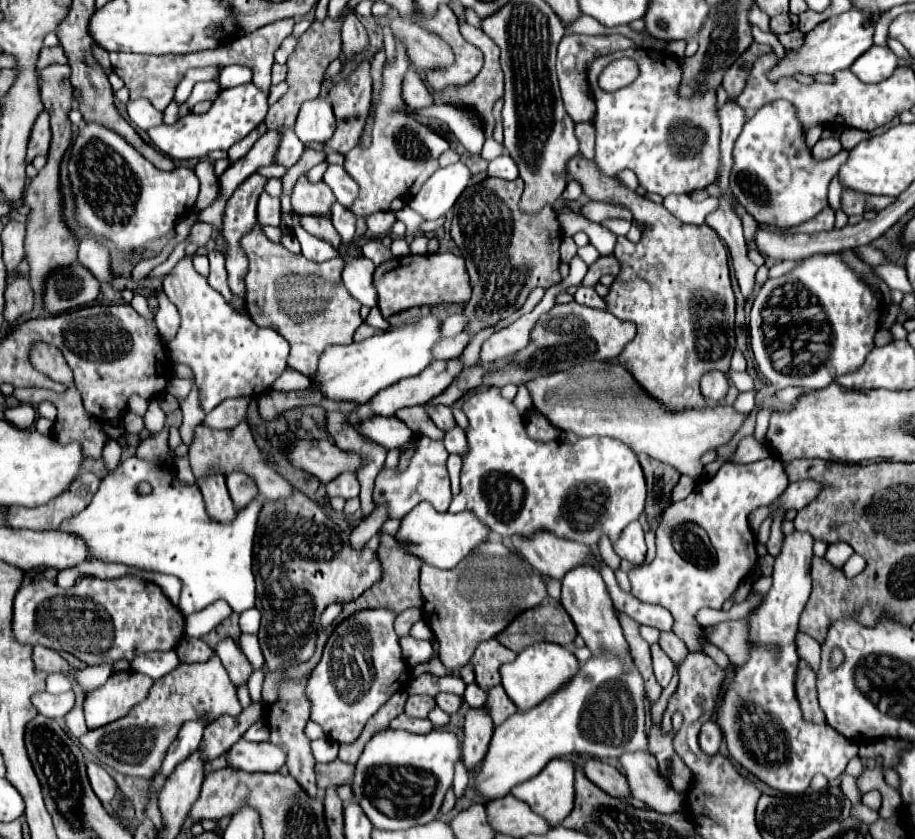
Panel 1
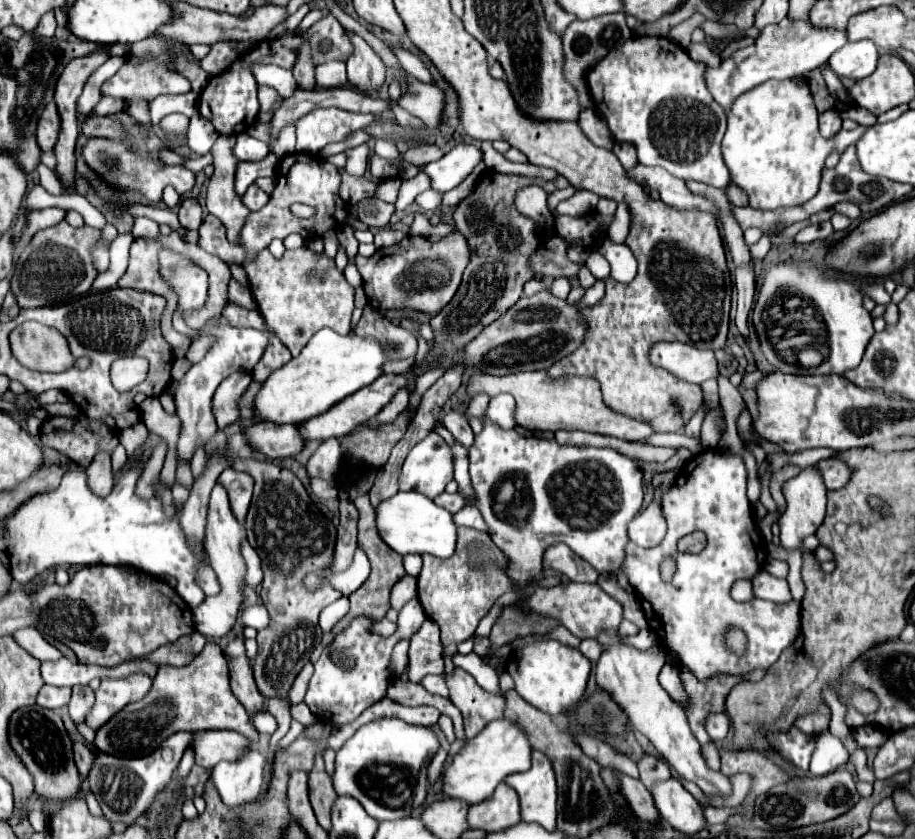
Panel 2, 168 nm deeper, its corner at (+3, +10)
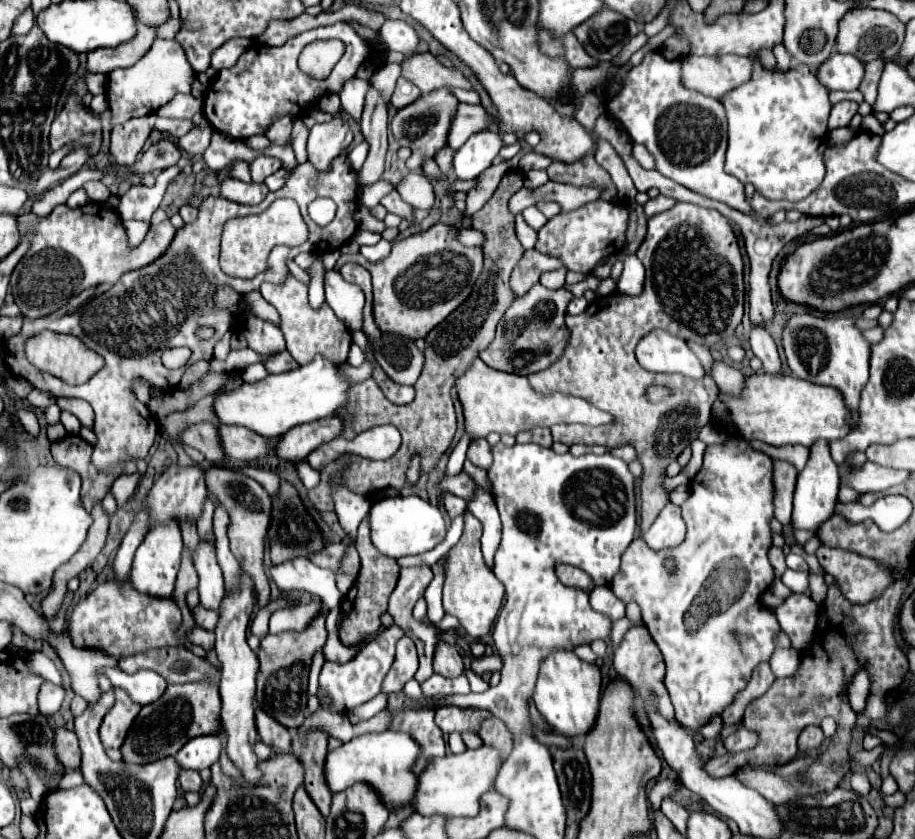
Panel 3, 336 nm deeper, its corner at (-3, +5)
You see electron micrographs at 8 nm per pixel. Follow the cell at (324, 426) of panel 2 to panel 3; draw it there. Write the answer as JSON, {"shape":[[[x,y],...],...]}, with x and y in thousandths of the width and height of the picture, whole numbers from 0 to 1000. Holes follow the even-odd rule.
{"shape":[[[372,496],[352,498],[345,503],[337,503],[332,508],[323,508],[315,513],[310,522],[304,522],[302,544],[310,548],[330,548],[339,539],[343,539],[350,529],[374,520],[378,508],[380,508],[380,501]]]}

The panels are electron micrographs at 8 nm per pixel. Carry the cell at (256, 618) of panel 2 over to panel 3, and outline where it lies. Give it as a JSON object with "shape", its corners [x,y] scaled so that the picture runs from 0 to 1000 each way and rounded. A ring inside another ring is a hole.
{"shape":[[[339,718],[334,722],[302,727],[295,734],[295,756],[306,756],[310,751],[330,751],[352,725],[354,722],[350,718]]]}

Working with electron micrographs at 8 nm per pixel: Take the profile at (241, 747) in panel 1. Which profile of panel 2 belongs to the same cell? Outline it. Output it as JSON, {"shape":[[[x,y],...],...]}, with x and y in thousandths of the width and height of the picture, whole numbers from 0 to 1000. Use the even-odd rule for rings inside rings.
{"shape":[[[225,871],[214,874],[208,883],[208,890],[212,895],[212,909],[232,917],[240,907],[256,907],[260,905],[271,890],[269,878],[256,871]]]}

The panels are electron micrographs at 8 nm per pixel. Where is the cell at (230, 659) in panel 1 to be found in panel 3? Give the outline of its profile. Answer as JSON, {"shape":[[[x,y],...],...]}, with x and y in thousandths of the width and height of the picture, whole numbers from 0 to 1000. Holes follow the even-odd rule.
{"shape":[[[282,841],[278,846],[280,846],[280,868],[282,868],[284,882],[289,882],[291,887],[302,889],[304,896],[315,896],[317,894],[317,887],[319,887],[319,880],[317,880],[315,868],[310,868],[306,861],[302,861],[299,856],[295,856]]]}

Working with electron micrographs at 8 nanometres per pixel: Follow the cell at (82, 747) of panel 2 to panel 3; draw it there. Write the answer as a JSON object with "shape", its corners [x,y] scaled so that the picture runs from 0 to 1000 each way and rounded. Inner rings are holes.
{"shape":[[[72,868],[61,870],[61,899],[66,899],[66,906],[70,908],[72,915],[87,918],[90,901],[87,901],[85,880],[79,870],[72,870]]]}

